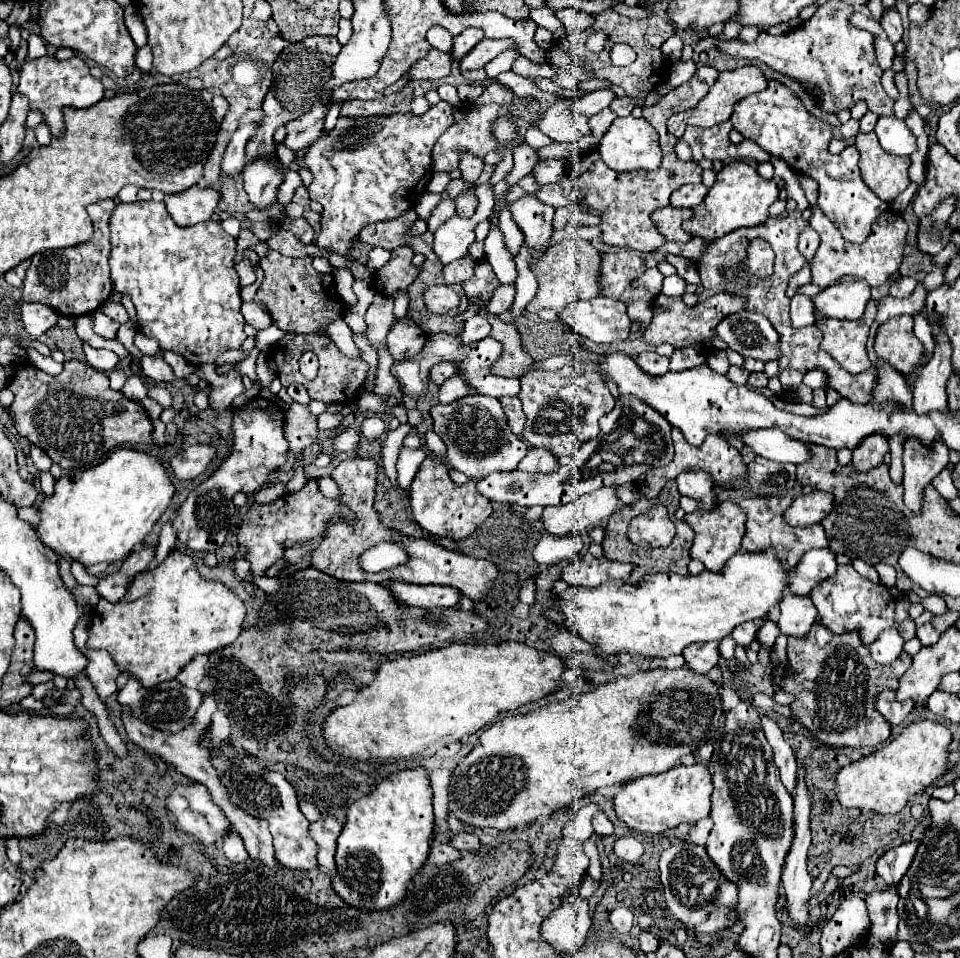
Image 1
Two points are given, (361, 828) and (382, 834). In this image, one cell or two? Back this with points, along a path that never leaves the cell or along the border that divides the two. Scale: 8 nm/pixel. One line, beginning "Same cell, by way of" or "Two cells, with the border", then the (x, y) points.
Same cell, by way of (371, 831)

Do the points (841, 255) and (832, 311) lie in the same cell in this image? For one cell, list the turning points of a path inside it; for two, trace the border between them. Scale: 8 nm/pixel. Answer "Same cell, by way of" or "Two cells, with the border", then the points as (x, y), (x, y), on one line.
Two cells, with the border (823, 289), (834, 285), (840, 278), (847, 276), (862, 278), (871, 287)

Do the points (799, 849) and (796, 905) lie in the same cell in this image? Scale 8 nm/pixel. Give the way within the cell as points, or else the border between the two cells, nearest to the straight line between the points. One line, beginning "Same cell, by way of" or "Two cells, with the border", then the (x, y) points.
Same cell, by way of (798, 893)

